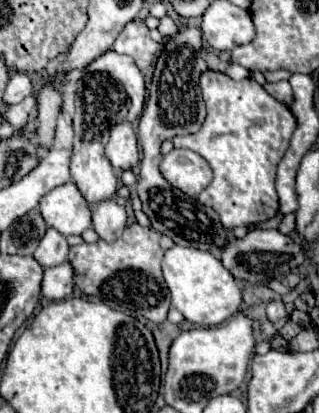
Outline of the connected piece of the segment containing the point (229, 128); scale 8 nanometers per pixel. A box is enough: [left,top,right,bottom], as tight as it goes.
[172,71,296,229]

